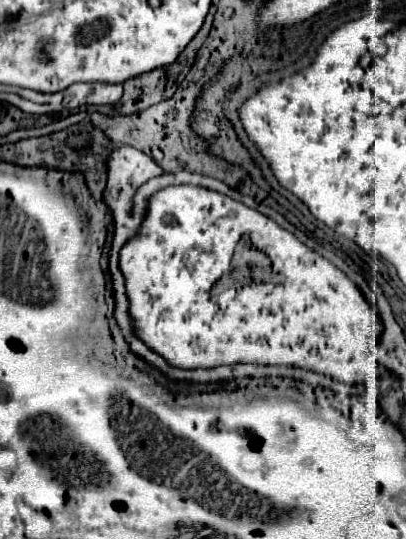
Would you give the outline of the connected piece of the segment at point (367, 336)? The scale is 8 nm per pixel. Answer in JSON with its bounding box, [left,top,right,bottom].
[119,185,383,385]

